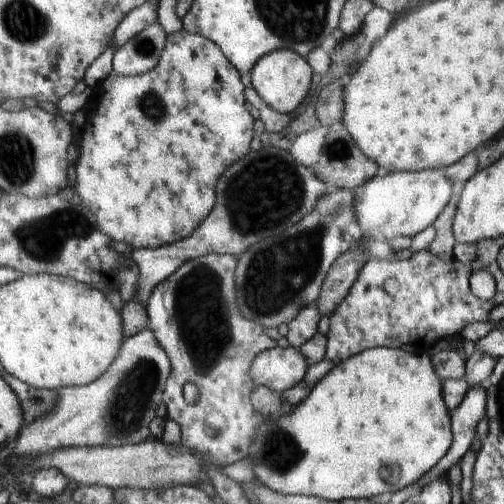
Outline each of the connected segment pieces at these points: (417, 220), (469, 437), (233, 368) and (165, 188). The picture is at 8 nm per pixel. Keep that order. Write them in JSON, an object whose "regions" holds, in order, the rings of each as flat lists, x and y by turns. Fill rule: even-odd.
{"regions":[[[444,170,381,172,365,182,354,200,354,216,362,232,360,240,387,241,400,236,413,237,433,224,455,192,455,186]],[[486,385,469,386,464,400,456,410,449,411,451,418,452,446,440,459,440,462,420,479,420,486,425,486,432,480,445,477,453,467,458,464,464,454,470,450,476,435,478,422,486,415,487,390]],[[207,254,200,258,193,258,187,260,184,264,180,265,180,268,176,269,174,274,171,274,166,280,158,283,154,286,148,300,144,303,146,312,148,315,147,328,152,329,154,332,154,338,158,341,158,344,162,346,162,350,168,356,170,360,170,376,166,381,164,392,162,395,162,401,166,406,167,419,174,420,181,430,181,444,184,444,186,448,192,448,192,450,198,450,203,456,208,456,208,460,212,462,217,468,232,464,247,458,250,454,250,446,252,446,252,440,254,440,254,429,258,428,260,424,264,424,264,419,250,403,250,393,254,388,254,382,250,378,250,366,252,366,253,360,262,351,278,347,278,342,270,338,264,332,264,328,260,324,253,323,251,320,246,320,245,316,242,316,242,312,238,310,238,304,236,304,236,288,235,288,235,272,236,272,236,257,232,255,221,254],[186,382,192,382,198,389,199,399,195,403,188,403,184,399,184,384]],[[181,29,172,34,167,34,164,52,159,58,158,64,142,75,118,76,110,74,104,80,93,87,93,93,86,104,86,120,84,129,79,137,80,156,74,164,74,177,72,179,75,188,75,200,84,208,97,216,97,225,106,236,112,240,124,242,133,251,141,248,158,248,165,244,172,244,178,240,188,238,198,224,212,212,216,204,216,184,220,176,230,168,234,162,242,160,250,152,250,142,255,135,254,119,246,110,246,99,244,97,244,85,240,81,241,74,234,65,222,54,217,44,199,34,190,34,186,29]]]}

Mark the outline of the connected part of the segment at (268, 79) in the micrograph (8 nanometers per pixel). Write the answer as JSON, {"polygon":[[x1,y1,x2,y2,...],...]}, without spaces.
{"polygon":[[286,49,265,54,250,71,252,86,262,98,263,104,286,114,290,114,302,104,308,90,310,90,313,75,311,66,303,56]]}

